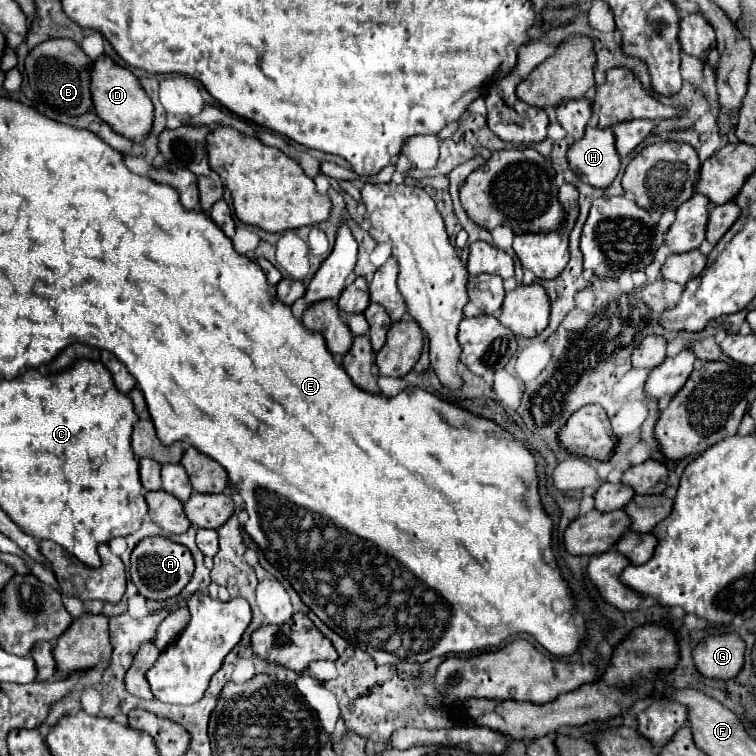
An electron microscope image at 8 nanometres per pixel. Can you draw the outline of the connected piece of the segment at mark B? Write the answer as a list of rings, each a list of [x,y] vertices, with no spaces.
[[[53,38],[35,46],[25,60],[25,74],[37,100],[55,110],[59,116],[81,116],[91,110],[93,100],[89,92],[91,60],[85,56],[81,46],[67,38]]]

